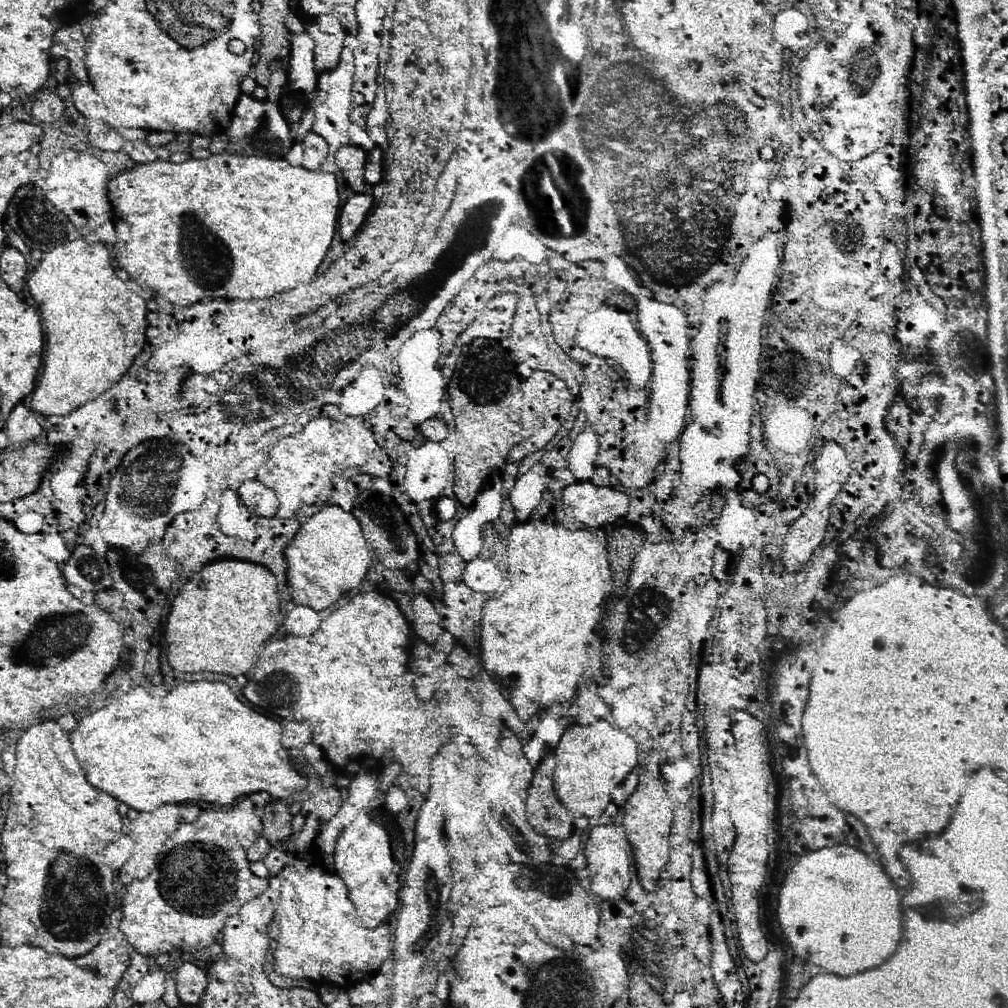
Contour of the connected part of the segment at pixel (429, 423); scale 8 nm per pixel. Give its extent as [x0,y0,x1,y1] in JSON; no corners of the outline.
[420,418,448,442]

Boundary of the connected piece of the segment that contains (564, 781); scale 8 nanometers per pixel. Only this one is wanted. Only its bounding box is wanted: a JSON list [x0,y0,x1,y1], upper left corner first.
[554,718,638,816]

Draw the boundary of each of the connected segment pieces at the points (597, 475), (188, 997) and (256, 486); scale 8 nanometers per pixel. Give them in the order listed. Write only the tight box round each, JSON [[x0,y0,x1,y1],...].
[[590,466,614,486],[176,962,208,1004],[238,480,278,518]]

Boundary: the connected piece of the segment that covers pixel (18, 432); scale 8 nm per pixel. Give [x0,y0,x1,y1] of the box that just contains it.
[4,404,42,444]

